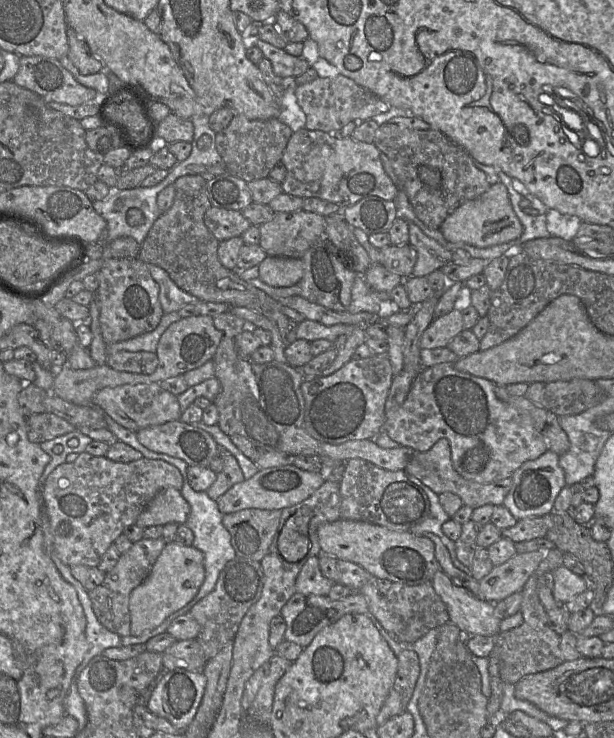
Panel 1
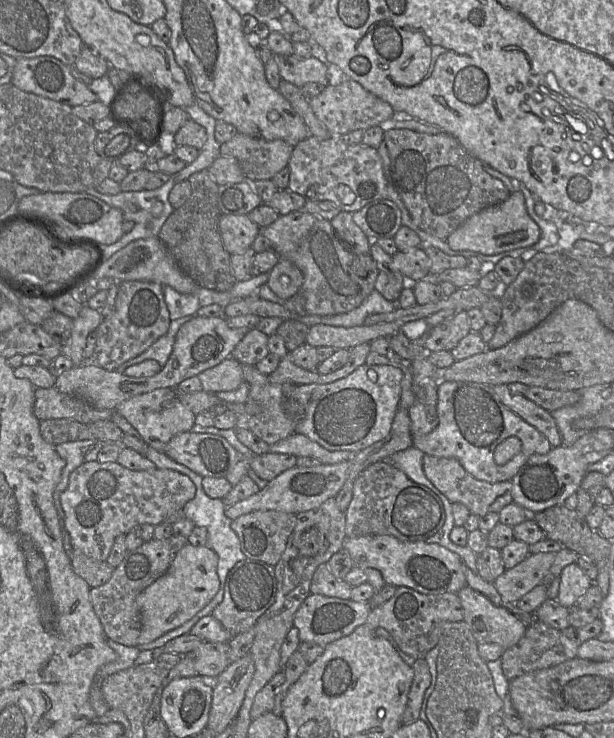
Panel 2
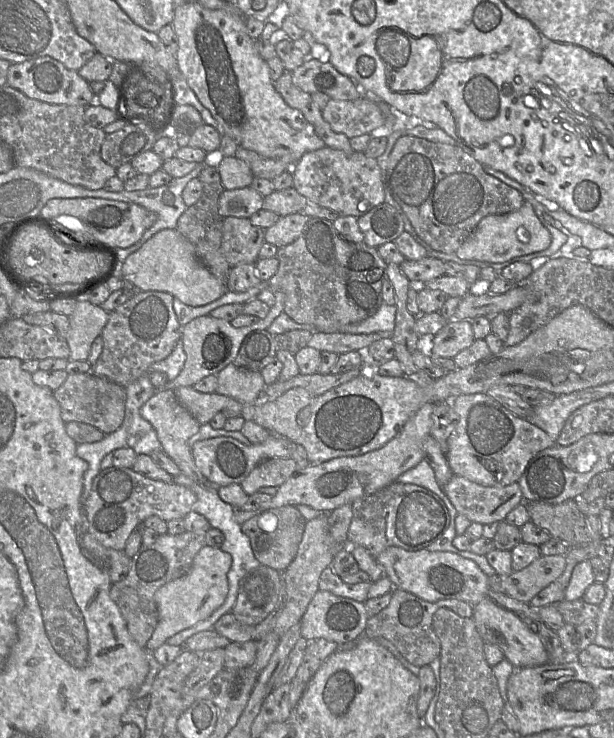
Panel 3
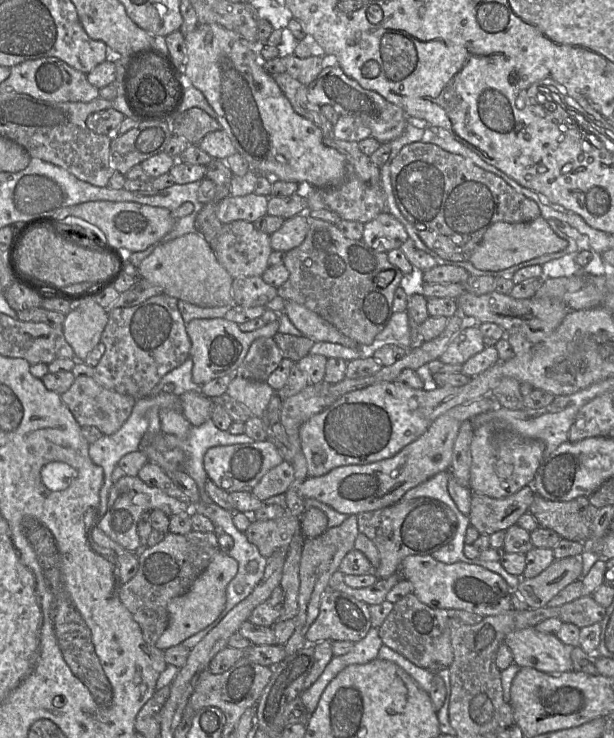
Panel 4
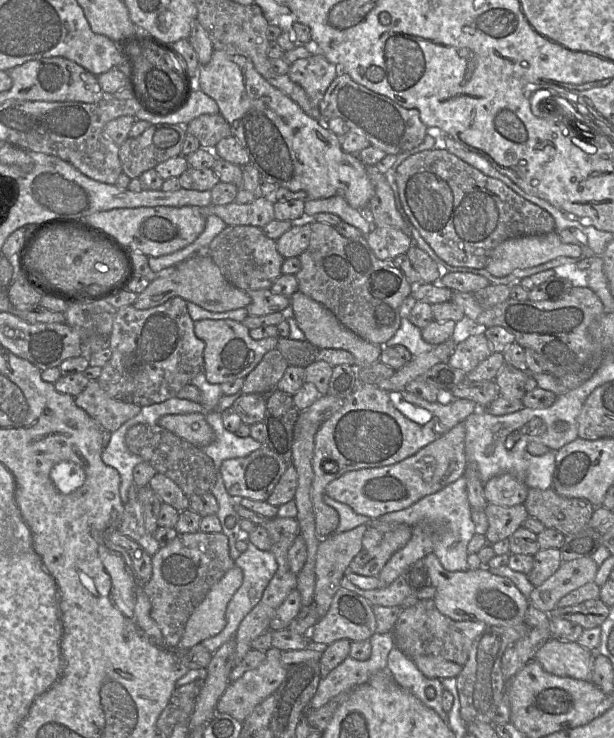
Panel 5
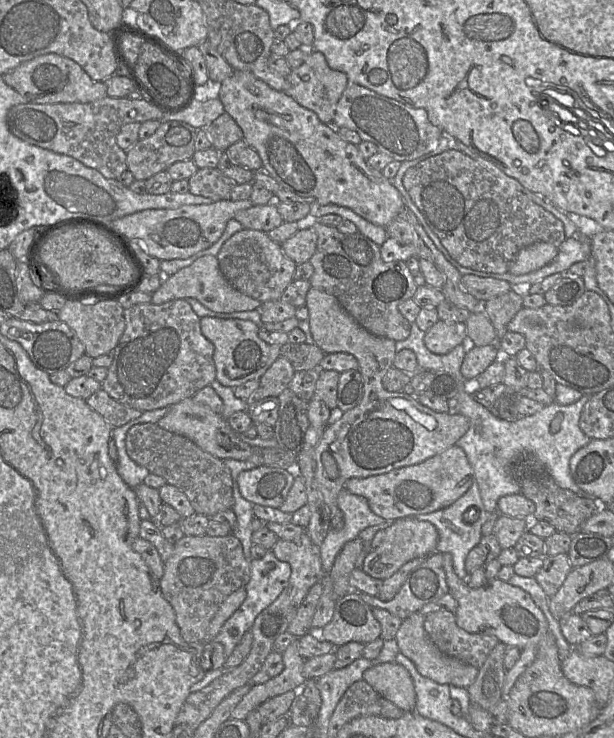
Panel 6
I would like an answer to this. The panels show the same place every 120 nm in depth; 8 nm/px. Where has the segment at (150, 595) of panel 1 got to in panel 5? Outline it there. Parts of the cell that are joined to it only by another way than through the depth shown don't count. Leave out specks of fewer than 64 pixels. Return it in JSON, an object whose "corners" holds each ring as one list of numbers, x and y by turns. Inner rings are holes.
{"corners":[[235,566,212,586,204,600,190,615,177,644,179,648,189,649,223,630,228,603,242,582,242,570]]}

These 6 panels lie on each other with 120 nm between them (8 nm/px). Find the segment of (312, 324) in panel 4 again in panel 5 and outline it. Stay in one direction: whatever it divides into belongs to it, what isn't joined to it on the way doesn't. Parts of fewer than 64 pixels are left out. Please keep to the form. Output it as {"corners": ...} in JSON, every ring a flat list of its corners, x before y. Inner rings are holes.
{"corners":[[297,291,290,297,290,306,293,310,293,317,305,334,306,340,319,349,335,348,349,351,356,359,355,367,357,369,369,367,380,361,383,345,368,342,347,329,321,303]]}

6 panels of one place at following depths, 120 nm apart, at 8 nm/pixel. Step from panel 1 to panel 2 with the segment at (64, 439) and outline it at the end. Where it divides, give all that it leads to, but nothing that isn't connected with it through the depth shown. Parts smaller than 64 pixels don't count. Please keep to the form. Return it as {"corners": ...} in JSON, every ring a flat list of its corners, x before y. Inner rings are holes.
{"corners":[[92,438,88,440,64,442,54,446,58,455,66,463,61,473,61,479,53,494,54,503,61,521,63,519,63,511,61,508,60,496,68,486,71,472,85,461,97,460,97,454,103,444,102,441]]}

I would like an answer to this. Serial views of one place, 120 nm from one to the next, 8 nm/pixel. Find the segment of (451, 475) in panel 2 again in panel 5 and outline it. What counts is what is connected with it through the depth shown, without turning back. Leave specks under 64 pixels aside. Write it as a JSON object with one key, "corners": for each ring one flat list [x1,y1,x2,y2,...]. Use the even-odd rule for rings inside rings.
{"corners":[[488,503,483,511,488,521,485,538,489,544,508,539,529,517,524,504,503,507]]}

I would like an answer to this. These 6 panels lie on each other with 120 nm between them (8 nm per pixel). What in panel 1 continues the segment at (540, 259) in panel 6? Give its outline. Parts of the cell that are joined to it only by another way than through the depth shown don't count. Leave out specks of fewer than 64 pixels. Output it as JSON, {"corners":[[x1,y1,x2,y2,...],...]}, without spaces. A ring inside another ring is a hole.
{"corners":[[501,182,492,184,479,197,459,206,440,227,444,238,451,243,462,242,478,248,487,248,518,240,523,226,511,205,507,188]]}

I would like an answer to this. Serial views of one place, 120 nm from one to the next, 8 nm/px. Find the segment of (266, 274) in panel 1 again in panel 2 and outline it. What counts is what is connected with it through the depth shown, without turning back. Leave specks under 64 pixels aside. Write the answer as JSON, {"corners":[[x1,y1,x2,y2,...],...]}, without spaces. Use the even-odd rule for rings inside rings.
{"corners":[[280,259,268,273,267,285,283,301,293,297,302,283,302,272,287,259]]}

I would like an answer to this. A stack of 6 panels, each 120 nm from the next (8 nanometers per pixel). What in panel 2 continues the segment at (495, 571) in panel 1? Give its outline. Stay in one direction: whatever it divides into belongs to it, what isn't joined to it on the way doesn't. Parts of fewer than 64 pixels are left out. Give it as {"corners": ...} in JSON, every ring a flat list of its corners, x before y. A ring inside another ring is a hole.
{"corners":[[556,553,529,554,522,562,506,569,493,584,504,602,512,604,538,585,543,584]]}

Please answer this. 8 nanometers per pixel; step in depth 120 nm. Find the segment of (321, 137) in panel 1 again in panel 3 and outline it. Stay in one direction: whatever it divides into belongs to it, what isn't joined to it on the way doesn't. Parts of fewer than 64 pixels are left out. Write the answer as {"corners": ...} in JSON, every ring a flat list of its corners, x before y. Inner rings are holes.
{"corners":[[324,146,305,153,291,167,293,188,311,204,328,208,339,216,359,218,366,212,385,201,381,170,375,158,367,157,364,152,352,154]]}

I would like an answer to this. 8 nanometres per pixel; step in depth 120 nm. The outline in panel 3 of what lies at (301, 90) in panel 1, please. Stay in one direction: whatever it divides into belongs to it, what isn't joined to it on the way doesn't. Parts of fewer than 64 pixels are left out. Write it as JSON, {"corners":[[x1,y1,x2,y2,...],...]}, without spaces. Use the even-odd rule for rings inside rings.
{"corners":[[366,94,352,101,330,99,322,117,336,133,342,133,349,139,363,134,370,134,381,128,385,117,377,104,379,98]]}

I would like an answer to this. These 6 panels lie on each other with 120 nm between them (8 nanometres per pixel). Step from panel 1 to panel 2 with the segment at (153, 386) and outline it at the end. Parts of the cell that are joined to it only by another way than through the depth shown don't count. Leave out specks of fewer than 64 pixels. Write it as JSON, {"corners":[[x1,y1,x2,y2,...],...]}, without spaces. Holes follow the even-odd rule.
{"corners":[[161,388,127,399,116,407,139,433,141,439,158,452,164,452,168,442,177,434,191,431,195,415,178,399,175,389]]}

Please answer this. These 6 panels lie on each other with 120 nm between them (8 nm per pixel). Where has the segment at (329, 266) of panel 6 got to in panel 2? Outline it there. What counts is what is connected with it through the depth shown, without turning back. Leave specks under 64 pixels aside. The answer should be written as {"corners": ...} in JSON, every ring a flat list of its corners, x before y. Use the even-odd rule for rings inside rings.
{"corners":[[322,218,314,223,297,249,279,258,289,260,302,272,303,283,299,291,283,301,264,284,259,289,258,298,281,304,297,317,334,316,354,310,375,289,380,272,370,254,357,254,346,249,330,221]]}

